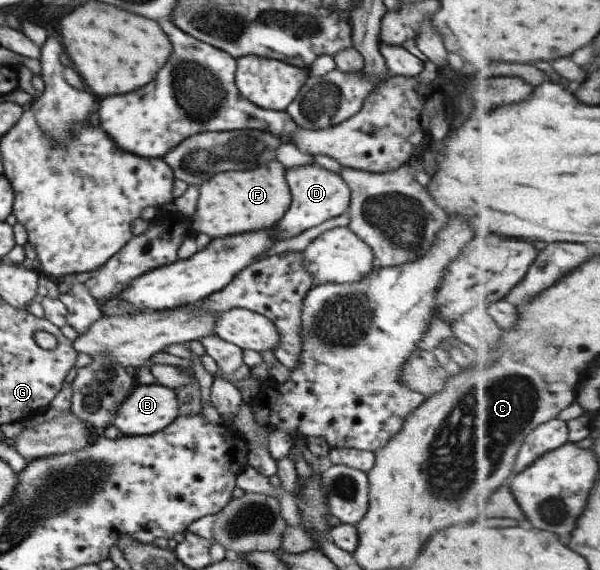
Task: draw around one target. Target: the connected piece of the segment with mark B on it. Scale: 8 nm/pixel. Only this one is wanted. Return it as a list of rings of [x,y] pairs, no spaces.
[[[157,383],[137,384],[119,406],[111,425],[117,428],[119,435],[141,436],[156,433],[164,429],[177,415],[178,402],[173,389]]]

